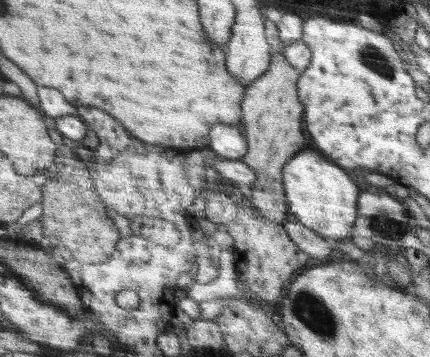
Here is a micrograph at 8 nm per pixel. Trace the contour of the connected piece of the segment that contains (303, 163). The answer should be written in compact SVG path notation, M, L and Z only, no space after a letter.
M297 152L283 168L283 183L293 220L334 242L354 236L354 224L359 218L358 188L336 163L322 154Z

